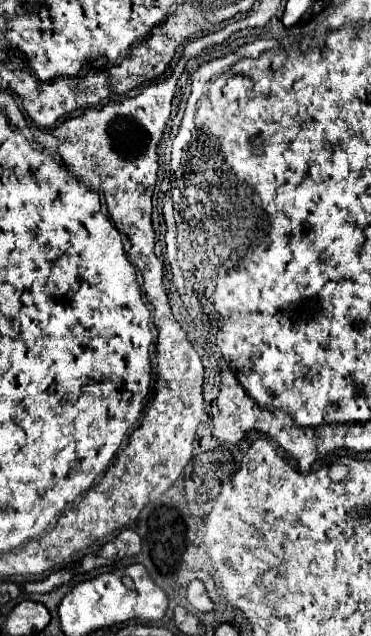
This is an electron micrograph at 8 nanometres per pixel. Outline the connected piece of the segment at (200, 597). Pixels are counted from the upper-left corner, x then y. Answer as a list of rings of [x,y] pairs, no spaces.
[[[194,579],[194,581],[188,585],[186,597],[188,597],[188,603],[190,603],[194,609],[198,609],[198,611],[212,611],[212,609],[214,609],[214,603],[210,601],[204,583],[198,581],[198,579]]]

